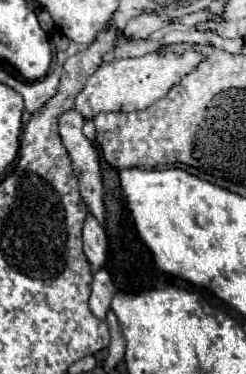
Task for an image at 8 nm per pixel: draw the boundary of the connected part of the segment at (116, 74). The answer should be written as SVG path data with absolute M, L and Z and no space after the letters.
M188 51L184 55L174 53L150 53L136 59L120 59L112 63L102 63L94 75L88 77L84 89L76 95L74 109L86 119L92 121L100 113L114 113L114 111L140 111L148 109L154 101L162 99L174 83L186 73L190 73L202 55L196 51Z

